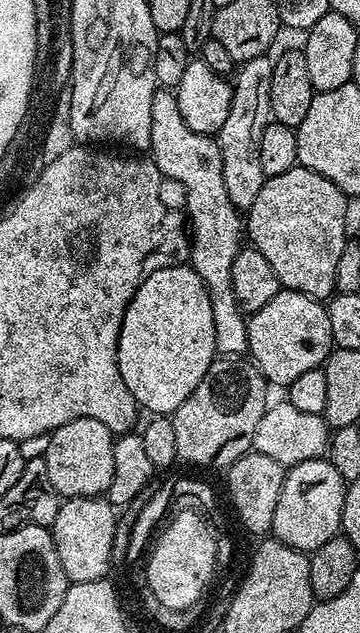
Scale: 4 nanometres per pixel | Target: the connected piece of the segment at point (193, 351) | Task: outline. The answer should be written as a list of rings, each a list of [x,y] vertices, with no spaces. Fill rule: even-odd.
[[[190,264],[183,266],[163,266],[146,275],[136,290],[131,303],[125,312],[121,332],[117,360],[121,380],[125,380],[125,388],[135,397],[136,403],[143,406],[151,416],[174,415],[181,404],[201,384],[205,372],[209,372],[211,363],[215,361],[215,333],[213,332],[213,304],[209,304],[209,292],[197,276]]]

